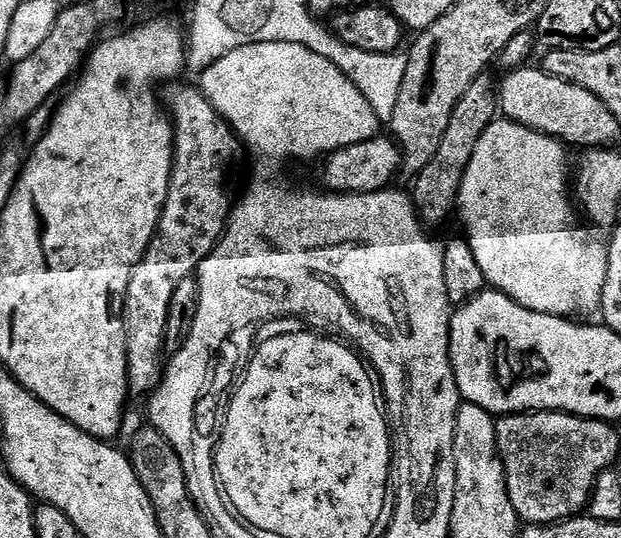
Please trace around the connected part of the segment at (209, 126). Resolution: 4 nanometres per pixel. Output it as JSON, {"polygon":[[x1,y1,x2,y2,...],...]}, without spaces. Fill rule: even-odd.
{"polygon":[[182,82,171,83,166,90,164,108,172,117,173,129,173,167,170,170,170,189,166,194,166,204,162,207,162,216,158,219,158,228,154,231,154,237,142,260,134,267,134,273,128,282,124,305,127,382,129,391,134,396,144,395,143,397,153,393,164,375,166,323,172,294,176,294,176,286,180,286,180,282,191,279,197,273,198,264,218,245,218,240,226,231,226,222,230,219,232,211,232,198,230,200,230,192,226,189,226,172,222,168,228,167,237,158,238,148,240,149,238,136,222,119,221,114,206,100,201,90,197,87,185,88]]}

